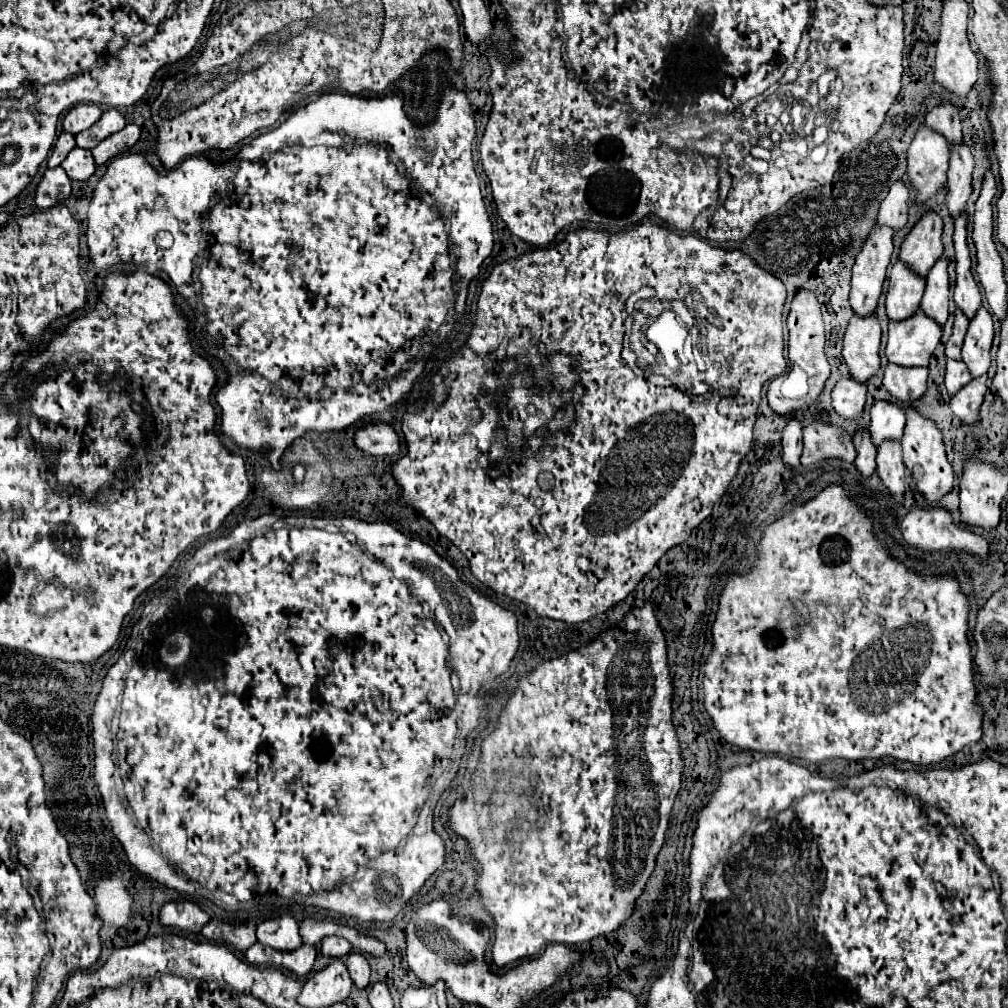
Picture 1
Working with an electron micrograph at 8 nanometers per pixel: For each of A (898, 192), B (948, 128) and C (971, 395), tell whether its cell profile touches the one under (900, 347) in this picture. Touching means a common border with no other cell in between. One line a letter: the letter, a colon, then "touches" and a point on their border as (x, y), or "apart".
A: apart
B: apart
C: apart

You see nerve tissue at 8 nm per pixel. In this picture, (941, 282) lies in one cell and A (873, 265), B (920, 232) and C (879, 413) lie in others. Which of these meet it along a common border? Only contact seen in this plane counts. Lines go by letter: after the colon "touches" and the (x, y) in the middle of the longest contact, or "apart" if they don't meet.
A: apart
B: touches (932, 266)
C: apart

